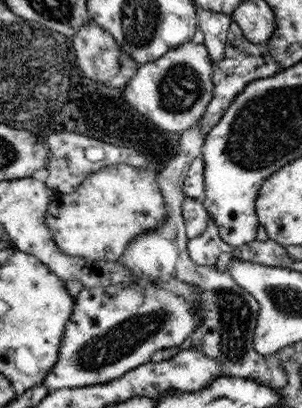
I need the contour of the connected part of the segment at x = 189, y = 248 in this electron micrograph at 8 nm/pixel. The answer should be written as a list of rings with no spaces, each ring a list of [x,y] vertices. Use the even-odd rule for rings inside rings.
[[[208,216],[205,230],[199,236],[186,240],[186,251],[196,265],[211,268],[221,252],[233,254],[237,252],[237,249],[227,246],[218,237],[217,227],[213,224],[212,218]]]

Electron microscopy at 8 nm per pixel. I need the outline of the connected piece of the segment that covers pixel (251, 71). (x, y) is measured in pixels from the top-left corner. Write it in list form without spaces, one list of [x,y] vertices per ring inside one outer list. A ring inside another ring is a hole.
[[[231,20],[228,26],[223,58],[219,62],[213,63],[212,97],[206,106],[205,112],[197,122],[197,128],[201,130],[204,136],[218,123],[218,118],[221,118],[234,96],[237,96],[248,82],[270,77],[279,66],[270,56],[265,43],[253,44],[239,30],[237,23]]]

